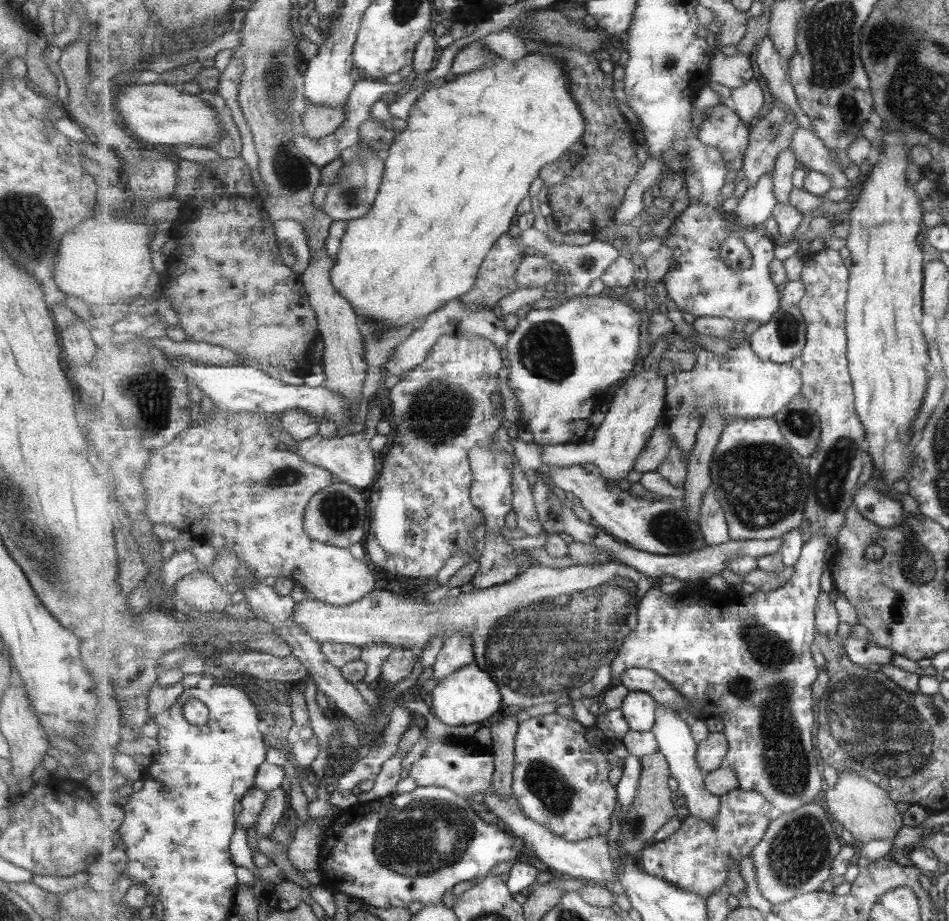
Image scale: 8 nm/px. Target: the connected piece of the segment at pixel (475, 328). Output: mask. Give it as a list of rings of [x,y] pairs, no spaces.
[[[460,298],[449,301],[444,307],[430,314],[424,323],[422,323],[411,336],[399,343],[395,351],[392,352],[391,359],[384,364],[384,378],[397,376],[401,378],[407,372],[414,371],[416,367],[425,362],[426,356],[430,354],[431,347],[443,335],[458,335],[463,331],[475,333],[492,340],[496,347],[500,350],[505,349],[511,338],[511,332],[505,328],[503,318],[498,314],[497,310],[470,310]]]

